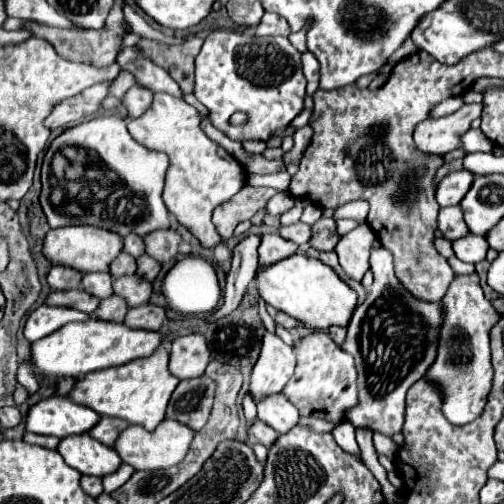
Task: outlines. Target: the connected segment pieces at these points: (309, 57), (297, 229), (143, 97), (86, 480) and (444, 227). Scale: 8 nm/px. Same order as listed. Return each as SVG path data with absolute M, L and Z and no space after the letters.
M305 51L301 55L301 63L303 63L305 79L307 79L307 95L313 95L317 91L317 85L319 85L319 61L315 59L313 53Z
M295 223L295 225L289 225L289 227L281 227L279 233L289 239L289 241L295 241L295 243L307 243L309 241L309 235L311 235L311 227L305 225L305 223Z
M131 87L127 91L127 95L121 99L121 103L127 109L127 113L129 113L131 119L143 115L145 109L151 105L151 101L153 101L153 93L147 91L147 89L143 89L143 87Z
M83 475L81 477L81 487L87 495L91 497L99 497L103 493L103 485L101 485L101 479L95 479L91 475Z
M455 205L455 207L443 207L439 211L439 227L437 227L443 237L447 237L449 241L455 241L459 237L465 237L469 233L465 221L463 221L463 213L461 213L461 207Z

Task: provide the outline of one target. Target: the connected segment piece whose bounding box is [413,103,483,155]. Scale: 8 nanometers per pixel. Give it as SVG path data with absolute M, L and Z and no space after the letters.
M471 103L463 105L459 111L439 117L425 119L415 129L415 145L429 155L445 155L457 147L461 147L461 135L469 129L471 121L481 117L483 105Z

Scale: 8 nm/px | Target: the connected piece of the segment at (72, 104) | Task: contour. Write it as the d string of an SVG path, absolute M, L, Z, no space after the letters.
M99 83L99 85L85 89L83 93L75 95L75 97L71 97L71 99L59 101L51 109L51 115L47 115L45 127L51 131L53 129L69 129L69 127L81 123L83 119L95 115L101 99L107 95L107 87L109 87L109 83Z

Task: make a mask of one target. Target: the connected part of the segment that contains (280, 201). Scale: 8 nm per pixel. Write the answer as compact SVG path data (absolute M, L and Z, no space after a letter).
M275 195L275 197L271 197L269 199L269 203L267 203L267 213L271 213L271 215L283 215L285 211L289 211L291 207L293 207L293 201L295 201L295 197L293 195Z

